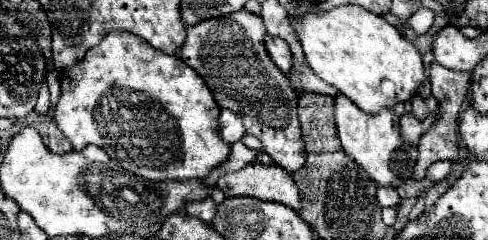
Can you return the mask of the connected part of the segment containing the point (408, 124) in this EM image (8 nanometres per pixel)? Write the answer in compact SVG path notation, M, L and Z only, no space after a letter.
M435 110L435 114L429 114L423 122L419 122L413 114L405 114L401 118L401 136L411 142L411 144L417 144L421 134L433 124L433 118L439 118L439 110Z

